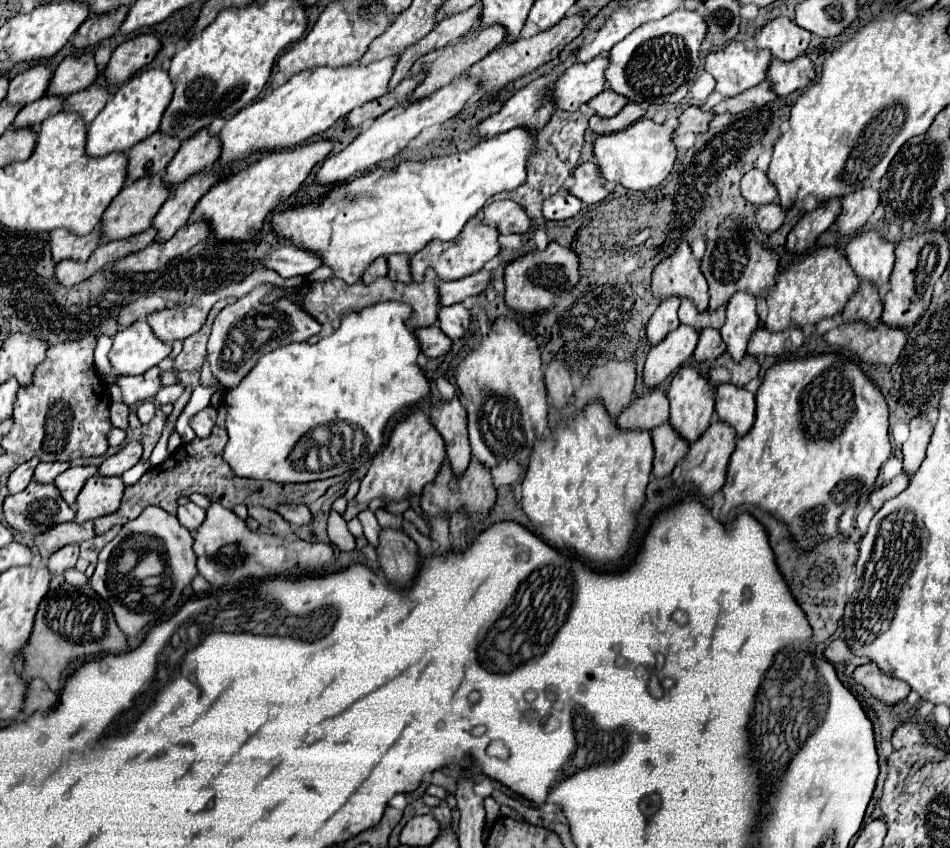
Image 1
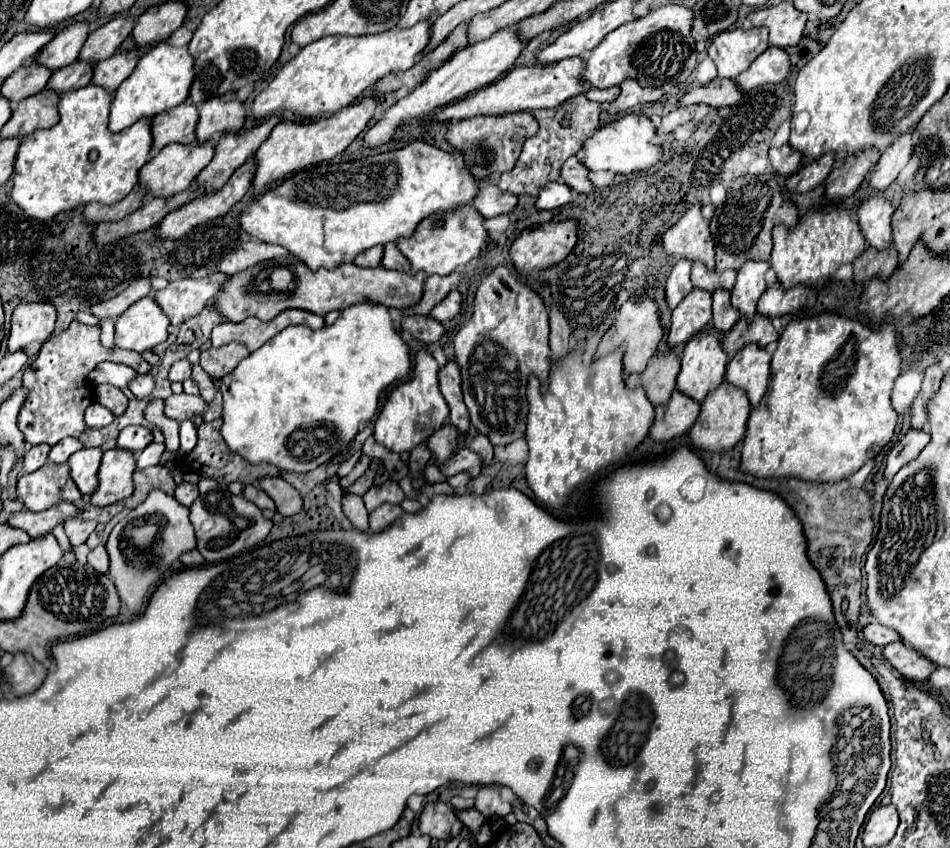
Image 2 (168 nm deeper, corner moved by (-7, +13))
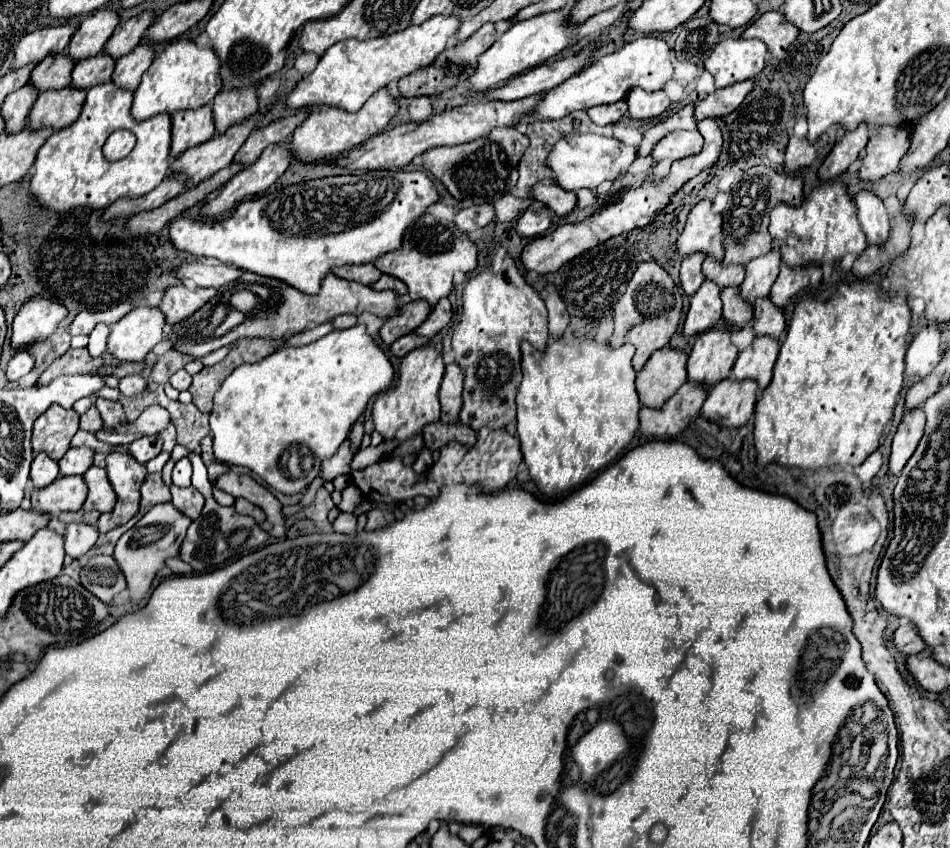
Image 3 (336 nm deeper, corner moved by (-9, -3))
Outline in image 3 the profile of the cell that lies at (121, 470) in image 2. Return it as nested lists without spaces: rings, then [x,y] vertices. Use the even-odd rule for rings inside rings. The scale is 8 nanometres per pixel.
[[[115,448],[107,456],[107,474],[113,490],[117,492],[117,504],[111,512],[101,514],[97,520],[99,532],[109,532],[117,526],[127,524],[139,510],[141,484],[147,476],[147,468],[139,464],[127,450]]]

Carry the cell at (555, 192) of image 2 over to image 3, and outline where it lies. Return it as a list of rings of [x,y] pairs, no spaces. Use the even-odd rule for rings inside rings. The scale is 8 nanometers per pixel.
[[[529,204],[523,212],[523,218],[517,220],[517,234],[521,236],[539,236],[551,226],[551,212],[543,204]]]

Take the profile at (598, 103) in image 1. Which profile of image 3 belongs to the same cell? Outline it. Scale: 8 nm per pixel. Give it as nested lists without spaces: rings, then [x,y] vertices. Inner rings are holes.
[[[625,100],[613,102],[613,104],[603,104],[603,106],[593,106],[587,110],[589,118],[597,124],[597,126],[607,126],[607,124],[615,124],[619,122],[627,112],[627,104]]]

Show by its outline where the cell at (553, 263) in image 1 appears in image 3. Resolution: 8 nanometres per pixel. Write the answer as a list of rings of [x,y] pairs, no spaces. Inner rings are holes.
[[[705,118],[697,130],[701,132],[701,136],[705,138],[705,144],[703,144],[703,150],[695,156],[687,156],[685,160],[677,160],[671,164],[671,172],[667,178],[659,180],[659,182],[643,182],[639,188],[627,188],[621,192],[621,198],[607,204],[603,210],[599,212],[593,212],[589,218],[581,220],[581,222],[575,222],[575,224],[563,224],[559,226],[555,232],[551,234],[545,234],[545,236],[539,236],[535,240],[531,240],[525,250],[523,250],[523,266],[527,270],[533,270],[537,274],[551,274],[551,272],[557,272],[563,264],[567,264],[569,260],[573,260],[573,256],[589,250],[589,248],[595,248],[597,244],[609,240],[611,236],[617,236],[621,232],[629,232],[633,228],[641,228],[641,226],[647,226],[653,222],[653,218],[657,216],[659,210],[663,210],[673,194],[677,194],[685,182],[689,182],[691,178],[695,178],[699,172],[703,172],[705,168],[713,166],[721,154],[721,144],[723,144],[723,138],[721,138],[721,130],[719,130],[719,124],[715,118]]]

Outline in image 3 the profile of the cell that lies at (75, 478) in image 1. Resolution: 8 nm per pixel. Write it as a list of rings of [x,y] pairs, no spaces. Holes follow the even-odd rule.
[[[93,466],[85,472],[85,482],[89,488],[89,494],[83,504],[83,510],[97,510],[97,512],[113,510],[113,506],[117,502],[117,494],[115,494],[113,486],[109,484],[107,472],[103,468]]]

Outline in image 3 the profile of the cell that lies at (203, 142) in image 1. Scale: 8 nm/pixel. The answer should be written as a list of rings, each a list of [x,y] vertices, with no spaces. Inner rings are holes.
[[[235,88],[235,90],[221,90],[213,100],[213,116],[215,128],[223,134],[235,122],[241,122],[255,114],[259,108],[257,88]]]

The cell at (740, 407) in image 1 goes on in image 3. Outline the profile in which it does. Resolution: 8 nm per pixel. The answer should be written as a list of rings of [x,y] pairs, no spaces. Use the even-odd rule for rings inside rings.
[[[755,336],[755,340],[739,352],[731,374],[735,376],[735,380],[753,378],[757,380],[759,388],[765,390],[765,386],[769,386],[769,378],[773,376],[779,348],[781,344],[773,336]]]

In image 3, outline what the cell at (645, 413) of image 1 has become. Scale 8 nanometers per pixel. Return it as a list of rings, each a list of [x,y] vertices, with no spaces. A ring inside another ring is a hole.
[[[665,346],[655,350],[645,368],[637,372],[637,394],[641,404],[659,408],[681,384],[687,382],[687,354]]]

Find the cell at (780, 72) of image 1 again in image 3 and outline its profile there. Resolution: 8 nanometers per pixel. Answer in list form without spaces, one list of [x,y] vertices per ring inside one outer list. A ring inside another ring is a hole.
[[[745,80],[715,90],[705,100],[695,104],[695,122],[701,122],[709,116],[719,118],[733,112],[733,108],[739,108],[743,98],[749,94],[749,88],[753,88],[753,84],[755,84],[753,80]]]

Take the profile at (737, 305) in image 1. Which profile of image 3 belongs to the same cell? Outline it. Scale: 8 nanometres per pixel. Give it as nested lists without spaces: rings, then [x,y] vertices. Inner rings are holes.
[[[775,246],[765,256],[753,258],[747,264],[747,274],[741,284],[741,294],[745,302],[753,304],[757,296],[767,296],[771,292],[771,286],[779,274],[779,266],[781,266],[781,252]]]

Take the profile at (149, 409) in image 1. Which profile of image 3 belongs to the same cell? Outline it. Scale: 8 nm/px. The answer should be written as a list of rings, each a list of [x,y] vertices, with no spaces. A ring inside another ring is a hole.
[[[129,374],[119,380],[119,390],[121,394],[127,394],[127,396],[141,394],[145,390],[145,378],[141,374]]]

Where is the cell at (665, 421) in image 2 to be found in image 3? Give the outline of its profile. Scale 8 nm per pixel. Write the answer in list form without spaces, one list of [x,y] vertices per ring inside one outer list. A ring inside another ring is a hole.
[[[685,382],[661,408],[641,406],[639,430],[651,438],[671,438],[679,434],[689,420],[701,410],[709,388]]]

